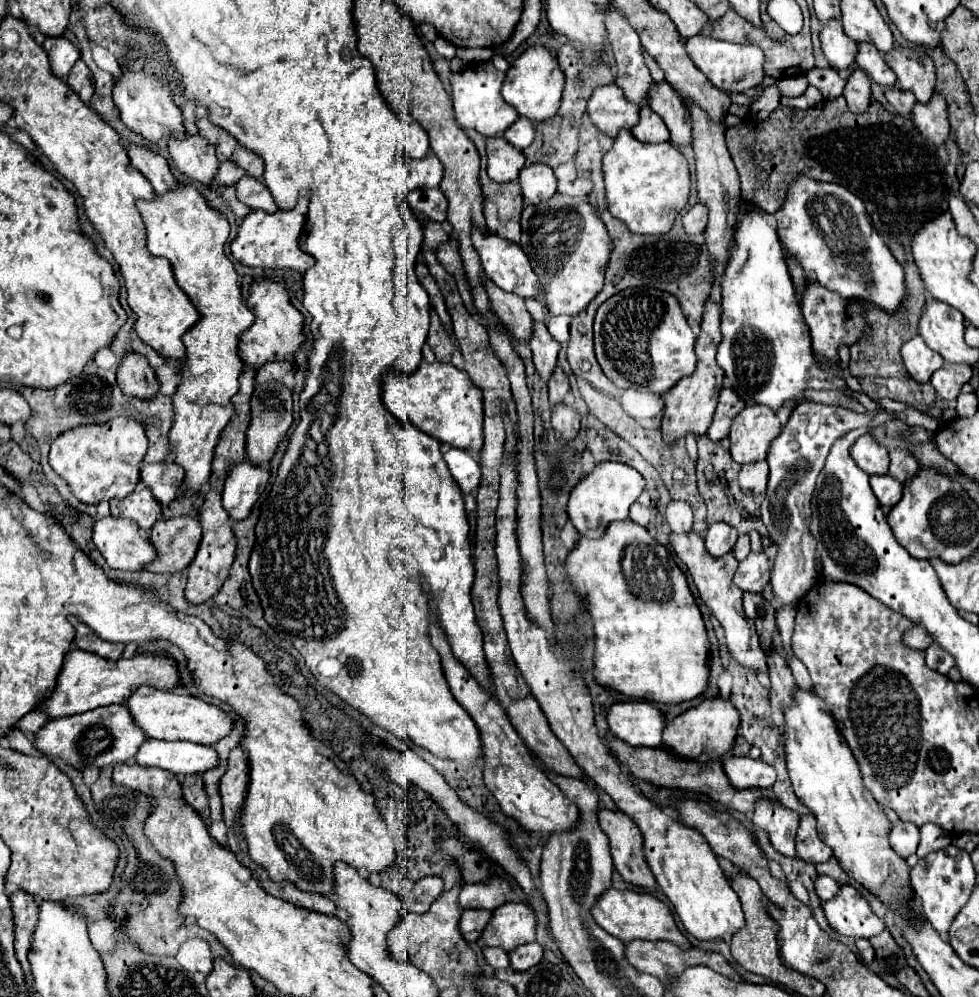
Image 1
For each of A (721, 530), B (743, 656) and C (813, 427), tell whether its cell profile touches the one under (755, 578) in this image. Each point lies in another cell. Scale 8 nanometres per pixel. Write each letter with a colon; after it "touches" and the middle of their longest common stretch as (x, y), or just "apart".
A: apart
B: touches (733, 579)
C: touches (770, 572)

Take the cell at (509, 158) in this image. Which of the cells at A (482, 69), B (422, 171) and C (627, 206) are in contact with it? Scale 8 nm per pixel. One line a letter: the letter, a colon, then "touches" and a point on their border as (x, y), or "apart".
A: touches (494, 136)
B: apart
C: apart

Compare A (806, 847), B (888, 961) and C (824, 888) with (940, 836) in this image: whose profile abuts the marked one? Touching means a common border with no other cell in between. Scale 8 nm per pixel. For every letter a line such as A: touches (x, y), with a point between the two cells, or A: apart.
A: apart
B: apart
C: apart

